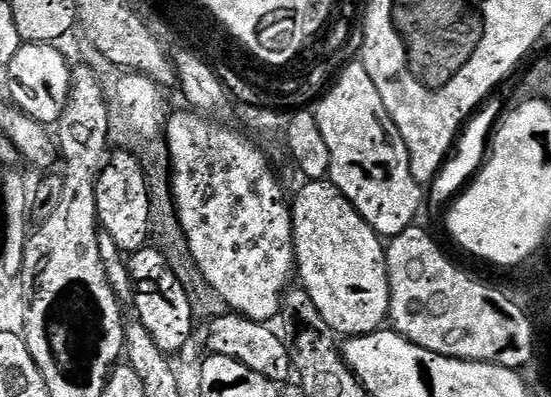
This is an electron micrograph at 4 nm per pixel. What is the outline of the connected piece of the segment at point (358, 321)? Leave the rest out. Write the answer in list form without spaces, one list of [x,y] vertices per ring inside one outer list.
[[[307,181],[291,203],[295,269],[298,282],[309,293],[317,313],[329,321],[336,336],[354,337],[380,330],[389,319],[389,277],[384,240],[357,213],[347,198],[330,181]]]

